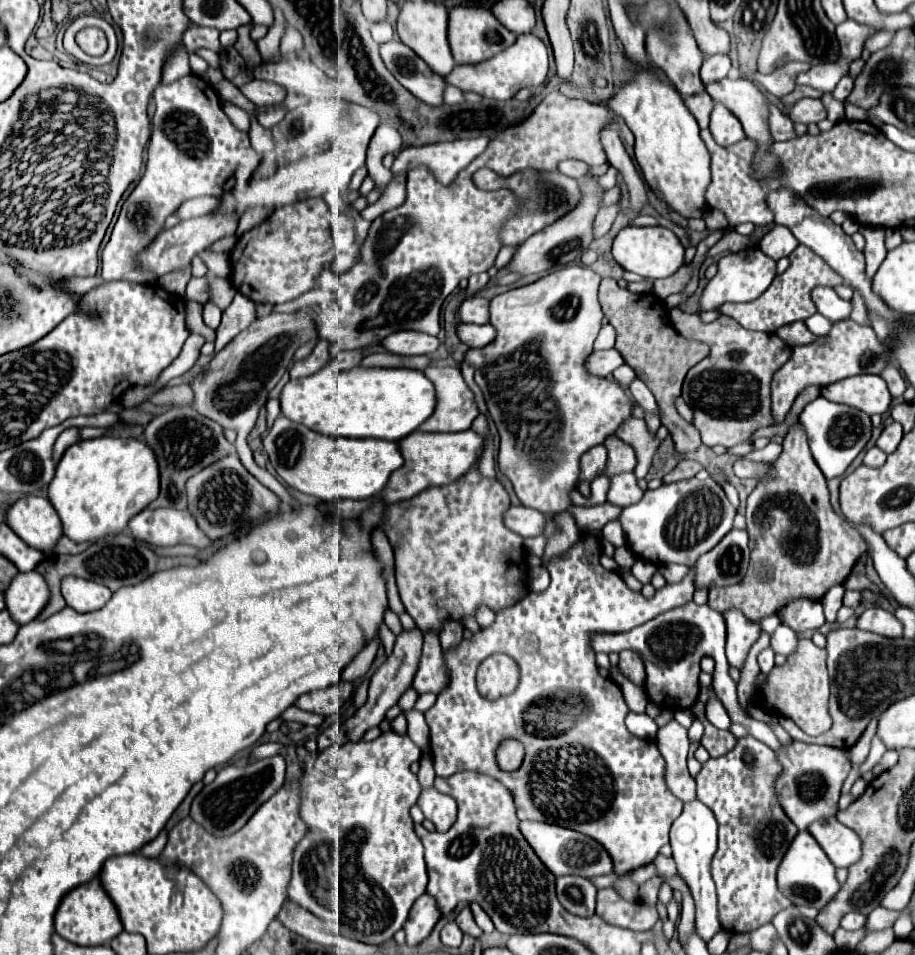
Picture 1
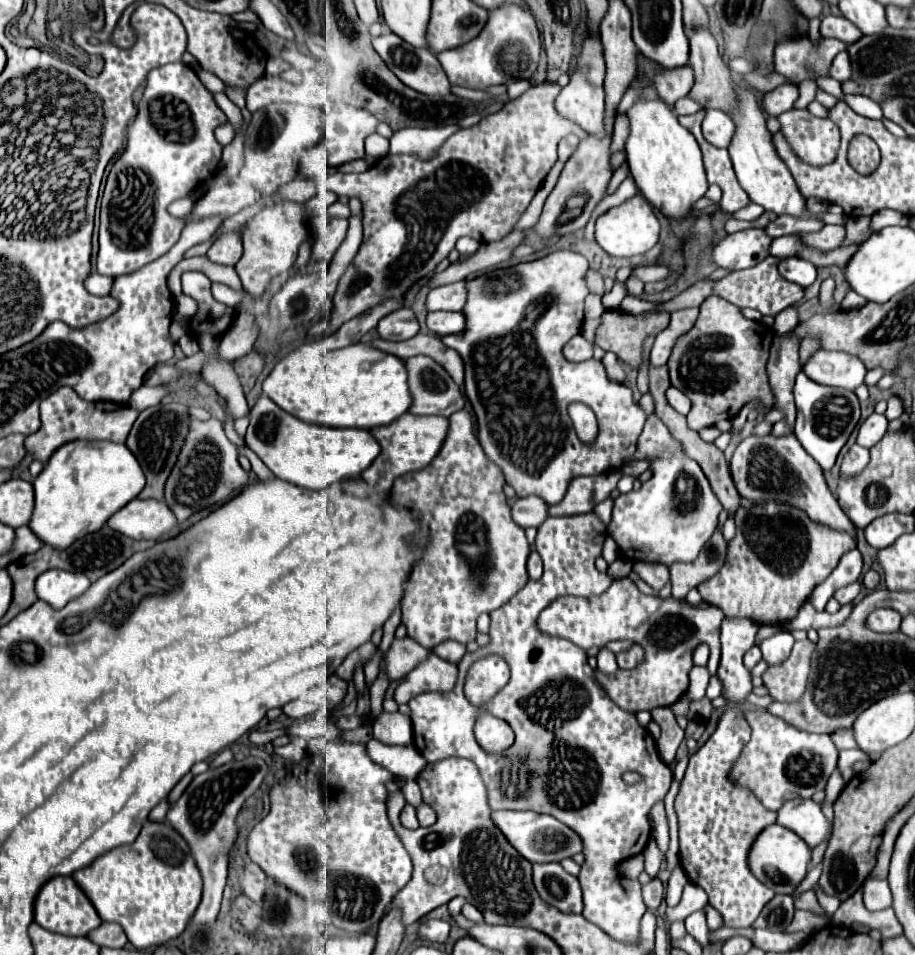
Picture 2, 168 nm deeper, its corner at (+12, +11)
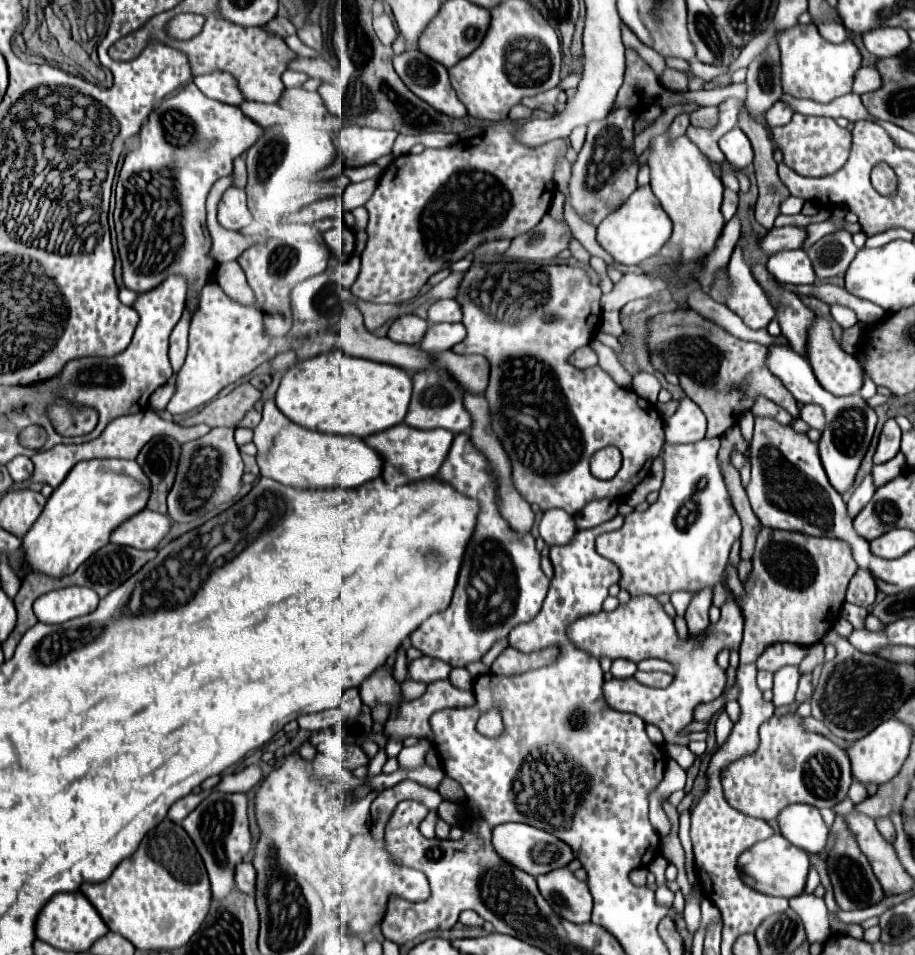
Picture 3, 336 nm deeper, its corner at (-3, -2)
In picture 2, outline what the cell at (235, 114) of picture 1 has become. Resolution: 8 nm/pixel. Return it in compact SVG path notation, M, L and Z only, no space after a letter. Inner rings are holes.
M225 123L225 125L221 125L217 131L215 131L215 139L221 143L221 145L227 145L227 143L231 143L233 141L233 125L231 123Z

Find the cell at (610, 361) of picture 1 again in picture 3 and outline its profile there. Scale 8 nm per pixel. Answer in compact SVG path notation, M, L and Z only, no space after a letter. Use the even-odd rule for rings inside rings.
M584 346L584 348L576 350L576 354L570 356L570 362L572 362L572 366L584 370L584 368L596 366L598 364L598 356L596 356L596 352L590 346Z

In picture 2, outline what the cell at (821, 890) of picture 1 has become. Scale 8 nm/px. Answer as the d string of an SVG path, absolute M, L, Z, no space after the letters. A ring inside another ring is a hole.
M777 823L765 827L755 837L755 841L749 849L749 855L747 855L751 873L763 885L769 885L769 889L773 889L775 893L787 893L787 895L791 895L797 889L797 885L805 879L805 875L809 871L809 861L811 861L811 849L805 845L805 841Z

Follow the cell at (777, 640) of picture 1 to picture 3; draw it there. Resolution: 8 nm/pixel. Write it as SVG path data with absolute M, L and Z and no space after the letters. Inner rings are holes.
M784 666L774 674L774 704L776 706L788 706L794 702L794 694L798 688L800 670L798 666Z

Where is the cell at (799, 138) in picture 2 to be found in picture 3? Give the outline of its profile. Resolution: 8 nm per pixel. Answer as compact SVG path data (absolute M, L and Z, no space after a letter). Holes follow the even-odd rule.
M794 114L788 126L772 128L772 136L784 154L784 162L802 176L820 178L824 174L834 174L844 166L852 148L852 132L840 128L832 118L816 118Z

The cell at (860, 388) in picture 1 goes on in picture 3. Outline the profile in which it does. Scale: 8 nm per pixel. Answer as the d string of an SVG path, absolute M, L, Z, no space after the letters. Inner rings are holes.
M818 318L816 326L812 326L810 330L810 338L808 338L808 362L818 378L818 382L822 384L824 390L828 390L834 396L850 396L850 394L858 394L862 384L864 384L864 370L860 366L860 362L856 360L856 356L846 354L838 340L832 338L832 330L828 320Z

